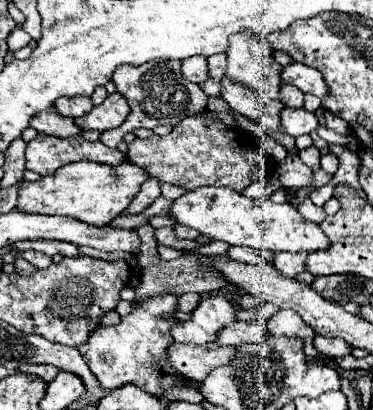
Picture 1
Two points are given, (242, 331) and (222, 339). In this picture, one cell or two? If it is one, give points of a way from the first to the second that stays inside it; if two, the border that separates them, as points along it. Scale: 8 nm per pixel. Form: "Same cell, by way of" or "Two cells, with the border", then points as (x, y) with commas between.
Same cell, by way of (232, 335)

